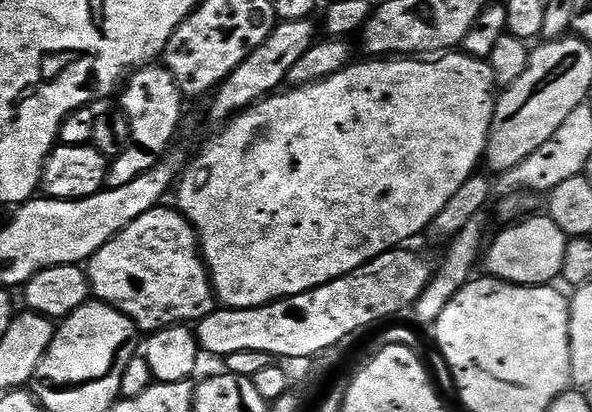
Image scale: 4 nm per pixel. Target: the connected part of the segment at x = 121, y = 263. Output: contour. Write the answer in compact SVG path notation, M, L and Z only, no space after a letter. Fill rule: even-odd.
M159 207L140 215L120 231L85 266L91 294L105 305L128 315L143 334L173 325L202 321L216 308L210 273L202 260L198 233L177 208Z

